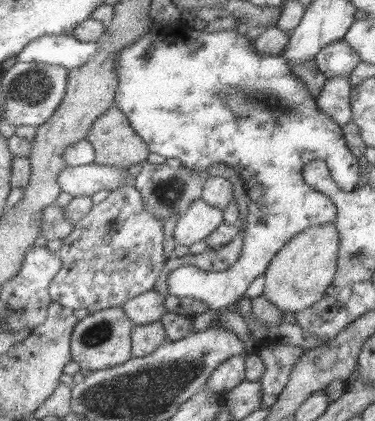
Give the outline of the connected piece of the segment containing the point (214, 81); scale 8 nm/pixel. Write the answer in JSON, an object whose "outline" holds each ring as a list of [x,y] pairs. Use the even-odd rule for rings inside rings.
{"outline":[[[153,17],[153,25],[151,29],[142,37],[137,40],[135,44],[129,44],[127,48],[120,53],[119,60],[119,93],[116,97],[116,104],[120,110],[127,114],[131,125],[134,130],[148,143],[151,152],[159,154],[166,159],[177,158],[182,166],[196,171],[208,172],[212,164],[227,164],[234,168],[244,180],[248,190],[248,217],[246,221],[249,224],[245,226],[246,239],[244,239],[244,253],[238,262],[230,269],[221,272],[210,272],[202,270],[194,265],[181,266],[171,274],[167,280],[168,290],[177,297],[192,297],[203,301],[207,310],[212,310],[215,313],[219,310],[226,311],[229,306],[236,304],[250,288],[250,284],[260,276],[265,274],[268,267],[271,265],[274,257],[284,249],[288,243],[298,235],[304,233],[313,226],[321,226],[324,224],[333,224],[336,219],[336,207],[332,203],[332,198],[327,194],[322,194],[318,190],[310,187],[304,179],[304,168],[313,160],[325,160],[330,167],[332,180],[335,182],[339,190],[352,191],[356,188],[358,182],[358,157],[348,150],[347,142],[343,139],[343,131],[338,126],[329,114],[319,109],[317,99],[310,94],[306,85],[302,83],[300,78],[296,78],[290,69],[289,60],[283,55],[266,56],[260,54],[254,46],[254,41],[250,40],[245,34],[238,34],[236,30],[198,30],[193,26],[186,25],[185,23],[177,27],[165,27],[161,22],[158,22]]]}

